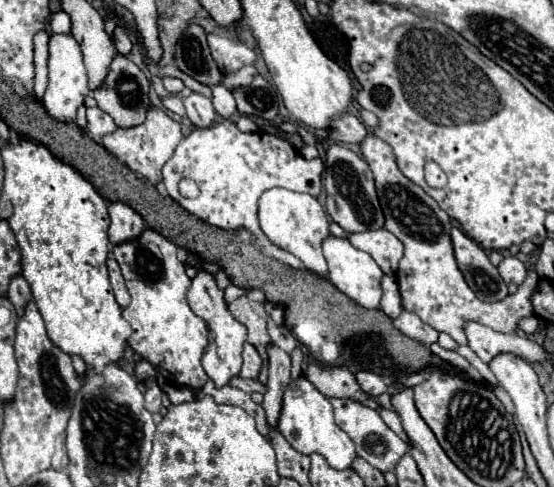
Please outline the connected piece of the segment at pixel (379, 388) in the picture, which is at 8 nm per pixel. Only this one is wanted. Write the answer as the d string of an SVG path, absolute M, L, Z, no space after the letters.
M358 372L356 378L358 378L360 388L362 388L364 392L368 392L370 396L374 396L374 398L386 392L386 384L384 384L384 380L382 380L380 376L372 374L372 372Z

